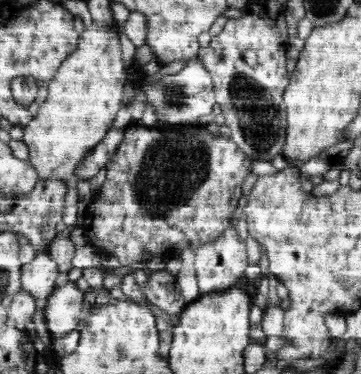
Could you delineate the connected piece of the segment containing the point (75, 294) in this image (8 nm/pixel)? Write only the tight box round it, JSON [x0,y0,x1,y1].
[44,281,88,338]

